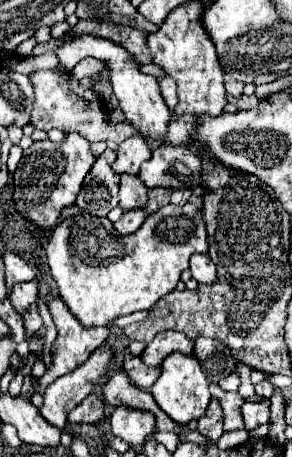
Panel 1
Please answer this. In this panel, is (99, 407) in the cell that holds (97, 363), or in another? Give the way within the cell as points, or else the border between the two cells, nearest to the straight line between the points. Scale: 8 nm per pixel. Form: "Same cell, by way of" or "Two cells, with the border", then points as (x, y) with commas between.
Two cells, with the border (67, 424), (68, 410), (74, 409), (85, 397), (95, 392)

